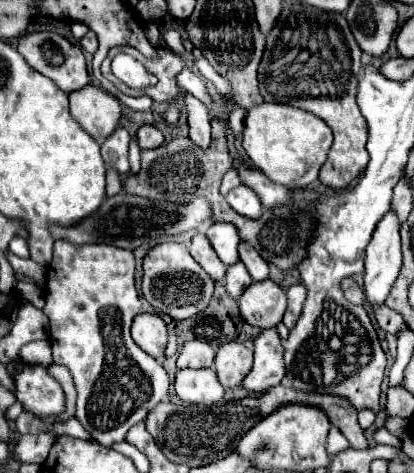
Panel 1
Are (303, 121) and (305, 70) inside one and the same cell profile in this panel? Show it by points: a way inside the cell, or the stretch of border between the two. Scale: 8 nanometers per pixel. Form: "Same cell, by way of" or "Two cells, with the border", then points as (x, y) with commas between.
Two cells, with the border (277, 103), (294, 106), (294, 108), (306, 110), (306, 112), (310, 112), (314, 116), (319, 116), (328, 124), (330, 130)

